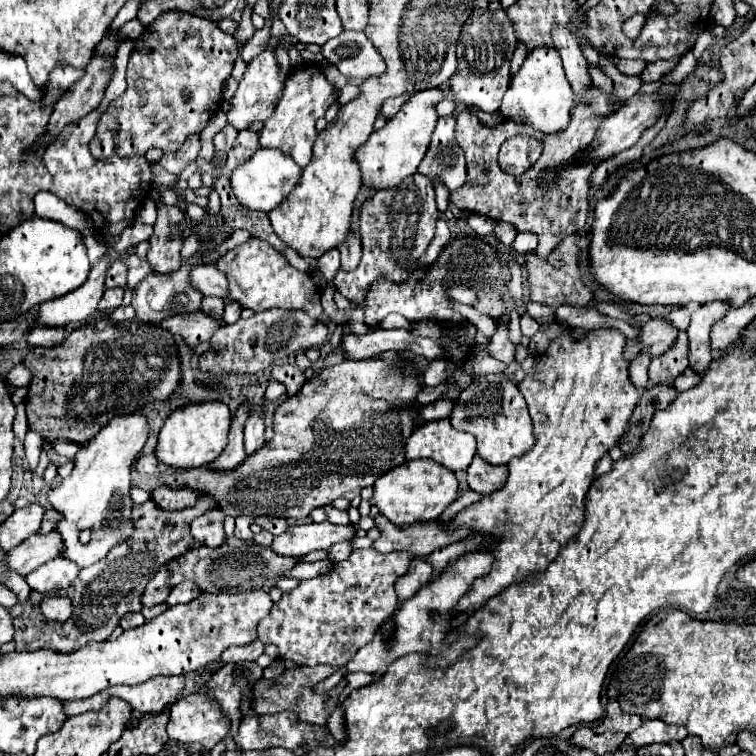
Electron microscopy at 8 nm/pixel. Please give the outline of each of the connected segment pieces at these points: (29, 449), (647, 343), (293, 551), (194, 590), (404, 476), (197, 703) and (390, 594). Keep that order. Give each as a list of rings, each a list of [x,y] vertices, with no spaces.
[[[29,430],[27,436],[25,436],[23,446],[25,446],[25,459],[31,471],[34,472],[39,462],[39,454],[43,450],[43,438],[37,432]]]
[[[655,318],[641,328],[641,334],[635,340],[627,340],[625,360],[631,362],[639,352],[649,354],[651,358],[661,356],[665,350],[673,346],[677,334],[679,330],[675,330],[671,324],[667,324],[661,318]]]
[[[307,522],[287,528],[271,544],[271,550],[281,556],[305,556],[311,550],[327,550],[339,540],[351,540],[355,536],[355,526],[339,526],[331,522]]]
[[[185,580],[181,582],[179,586],[175,586],[171,590],[171,594],[167,596],[167,606],[175,606],[175,604],[185,604],[185,602],[191,602],[193,598],[197,598],[201,594],[201,590],[197,588],[197,584],[193,580]]]
[[[409,460],[393,470],[389,470],[387,474],[383,474],[381,478],[377,478],[375,486],[375,496],[373,502],[379,508],[379,512],[383,516],[387,516],[395,526],[409,526],[415,522],[427,522],[427,520],[437,520],[445,508],[457,498],[457,478],[455,474],[433,462],[433,460]]]
[[[199,692],[185,694],[169,708],[167,734],[171,740],[183,744],[201,744],[211,750],[221,742],[231,728],[231,720],[221,706]]]
[[[373,548],[353,550],[347,560],[335,564],[327,574],[303,580],[295,590],[283,592],[283,598],[259,622],[259,640],[263,644],[275,644],[281,658],[289,658],[297,666],[345,666],[373,638],[381,622],[397,610],[395,580],[407,574],[409,562],[411,556],[405,552],[381,554]]]

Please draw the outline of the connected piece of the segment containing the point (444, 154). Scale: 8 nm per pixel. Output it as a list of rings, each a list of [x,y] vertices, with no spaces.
[[[439,118],[431,146],[417,170],[419,174],[425,174],[429,178],[441,176],[443,184],[449,190],[461,188],[467,176],[465,158],[455,142],[453,128],[455,128],[455,118]]]

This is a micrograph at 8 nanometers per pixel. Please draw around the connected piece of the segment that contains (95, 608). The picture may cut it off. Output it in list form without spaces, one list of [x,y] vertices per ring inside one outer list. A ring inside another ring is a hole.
[[[199,496],[197,506],[181,510],[181,512],[165,512],[159,510],[151,500],[133,508],[135,534],[129,542],[115,546],[105,560],[79,570],[73,586],[69,586],[67,596],[73,602],[73,618],[69,622],[49,622],[43,618],[41,608],[37,604],[37,596],[31,596],[27,602],[17,602],[9,614],[15,626],[15,650],[41,650],[51,648],[61,654],[69,654],[79,650],[89,642],[107,640],[109,634],[119,626],[119,620],[127,612],[141,612],[141,594],[147,582],[157,574],[159,566],[169,560],[185,554],[193,548],[193,536],[189,524],[193,518],[205,514],[215,508],[211,498]]]

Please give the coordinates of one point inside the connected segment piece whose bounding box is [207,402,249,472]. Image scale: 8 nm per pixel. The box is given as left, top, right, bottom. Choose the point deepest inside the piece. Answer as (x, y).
(234, 453)

